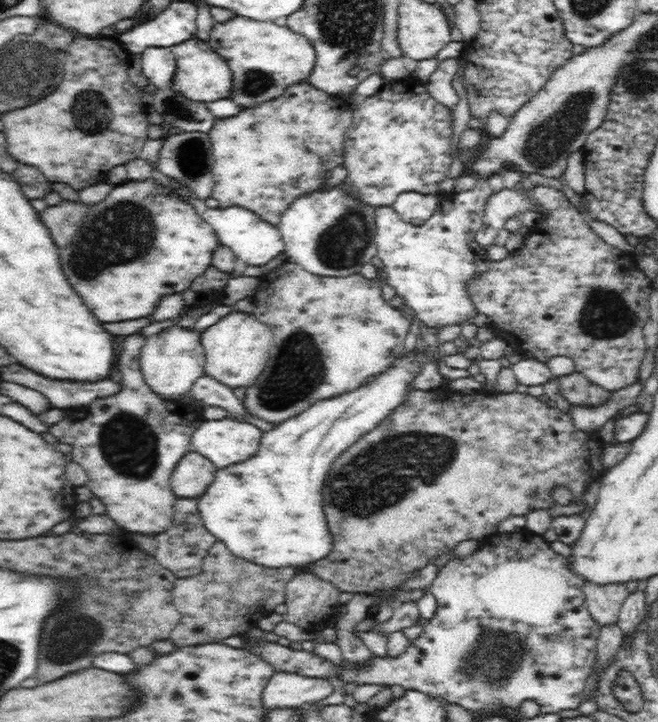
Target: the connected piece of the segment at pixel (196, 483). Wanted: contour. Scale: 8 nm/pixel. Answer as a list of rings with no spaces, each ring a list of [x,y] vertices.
[[[188,452],[176,465],[170,486],[179,498],[198,498],[214,482],[216,465],[202,454]]]

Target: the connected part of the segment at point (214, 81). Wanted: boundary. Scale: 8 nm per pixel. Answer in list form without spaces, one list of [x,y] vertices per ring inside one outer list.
[[[195,36],[186,42],[182,41],[176,46],[170,46],[169,49],[173,52],[177,65],[172,80],[172,91],[176,95],[194,103],[206,104],[230,96],[230,68],[226,68],[226,64],[222,64],[222,60],[214,56],[214,50],[206,42]]]

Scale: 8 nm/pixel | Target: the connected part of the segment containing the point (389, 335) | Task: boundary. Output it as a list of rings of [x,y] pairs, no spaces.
[[[284,262],[280,265],[280,268],[276,267],[274,272],[270,272],[268,276],[262,276],[259,279],[260,284],[258,284],[258,288],[256,288],[251,297],[254,305],[252,315],[260,322],[268,325],[270,330],[274,332],[274,344],[271,347],[270,360],[267,360],[262,374],[258,376],[258,380],[256,380],[252,386],[246,388],[243,406],[245,406],[245,410],[248,413],[252,414],[252,416],[256,416],[256,418],[260,418],[260,420],[265,420],[266,422],[278,425],[280,422],[304,412],[306,408],[318,401],[332,399],[334,396],[352,392],[353,390],[356,390],[356,388],[360,388],[362,385],[367,384],[381,372],[384,372],[409,346],[409,317],[402,316],[401,308],[394,306],[391,301],[388,302],[384,300],[382,297],[382,288],[380,287],[382,281],[378,279],[367,279],[360,273],[344,276],[344,278],[320,276],[308,272],[299,264],[292,262]]]

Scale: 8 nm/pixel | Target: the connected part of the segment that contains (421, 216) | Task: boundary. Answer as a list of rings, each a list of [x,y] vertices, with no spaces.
[[[403,192],[392,204],[392,207],[404,222],[421,225],[434,214],[438,205],[439,200],[435,195]]]

